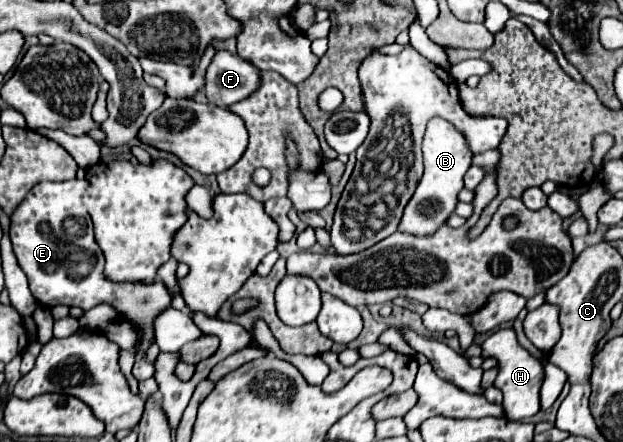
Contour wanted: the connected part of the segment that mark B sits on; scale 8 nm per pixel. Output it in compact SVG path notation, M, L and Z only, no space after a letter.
M433 117L427 125L423 157L425 157L425 173L417 185L415 195L407 203L397 229L399 233L409 233L417 237L433 235L453 215L455 205L459 201L457 195L463 189L463 177L473 161L473 151L469 149L467 139L459 129L455 129L449 121L441 117Z

